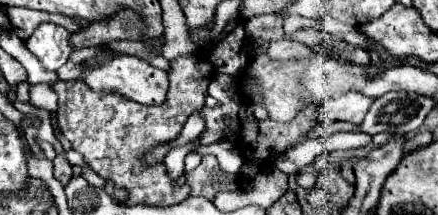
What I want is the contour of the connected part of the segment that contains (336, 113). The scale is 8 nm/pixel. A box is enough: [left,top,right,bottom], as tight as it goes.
[319,90,375,124]

